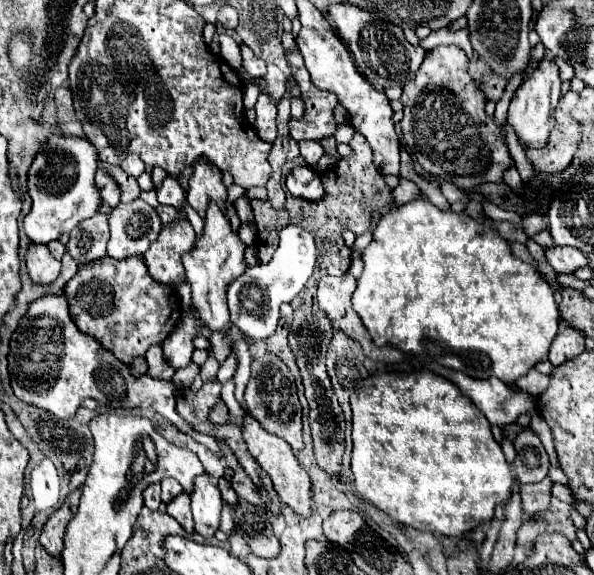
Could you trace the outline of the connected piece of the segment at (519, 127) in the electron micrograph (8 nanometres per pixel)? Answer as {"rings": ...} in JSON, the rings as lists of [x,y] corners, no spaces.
{"rings":[[[544,58],[536,72],[522,82],[522,86],[516,90],[516,96],[510,102],[508,108],[508,124],[516,132],[520,144],[524,148],[544,148],[548,144],[550,130],[554,128],[554,110],[560,100],[560,78],[558,68],[550,58]]]}

